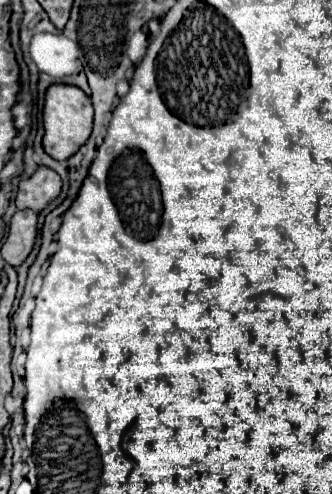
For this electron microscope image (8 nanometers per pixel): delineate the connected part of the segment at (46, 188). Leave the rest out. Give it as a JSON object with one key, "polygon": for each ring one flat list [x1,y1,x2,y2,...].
{"polygon":[[38,166,30,178,20,180,18,194,16,194,16,206,32,208,40,212,52,198,58,196,60,188,62,188,60,176,52,168]]}

